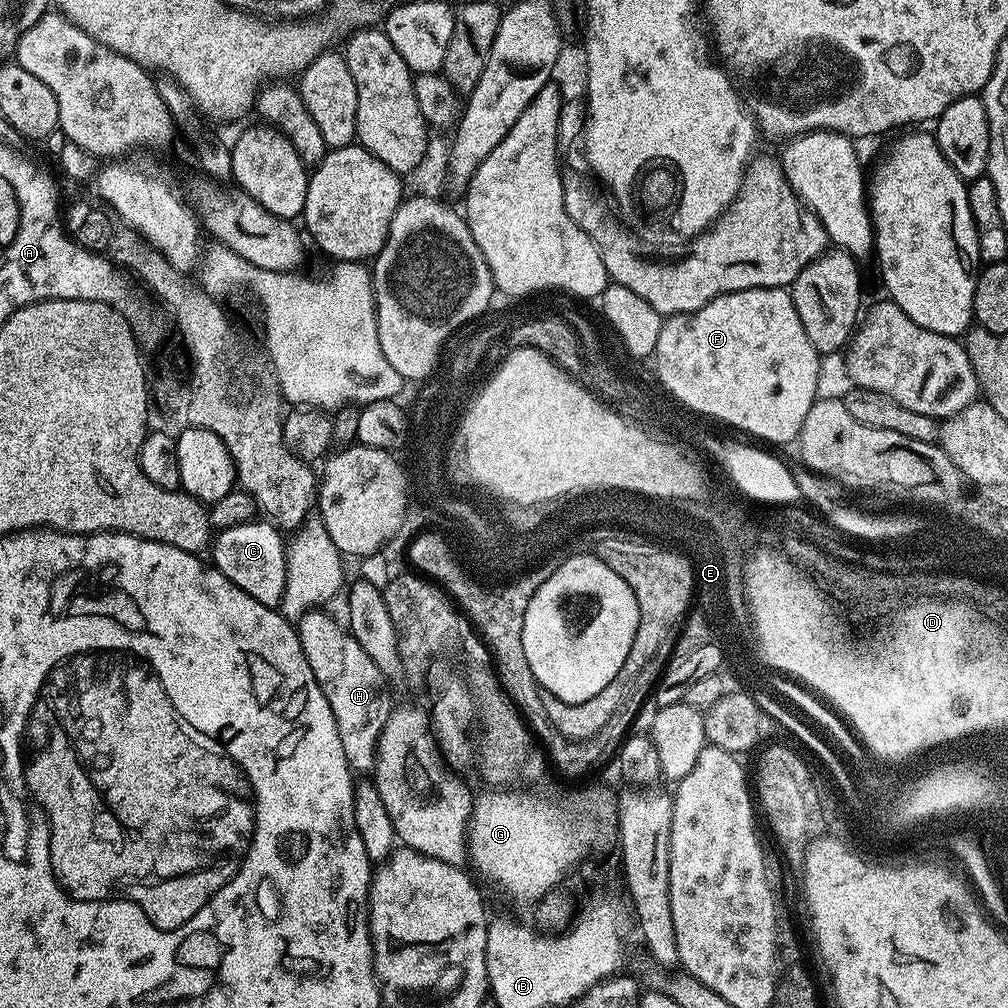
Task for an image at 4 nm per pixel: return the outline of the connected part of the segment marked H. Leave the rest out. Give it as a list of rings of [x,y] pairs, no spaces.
[[[324,610],[307,611],[295,625],[295,630],[306,654],[306,662],[310,662],[310,670],[322,694],[326,694],[326,702],[330,702],[346,762],[353,773],[371,773],[376,766],[376,747],[390,711],[388,692],[384,689],[386,678],[374,662],[370,662],[370,656],[358,646],[347,627],[327,616]]]

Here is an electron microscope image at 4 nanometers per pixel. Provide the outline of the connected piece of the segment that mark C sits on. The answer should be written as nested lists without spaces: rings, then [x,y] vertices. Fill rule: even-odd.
[[[253,518],[245,524],[222,528],[211,541],[211,552],[211,563],[226,579],[234,582],[234,586],[250,594],[250,598],[262,602],[262,606],[279,609],[287,570],[286,540],[281,529],[264,518]]]

